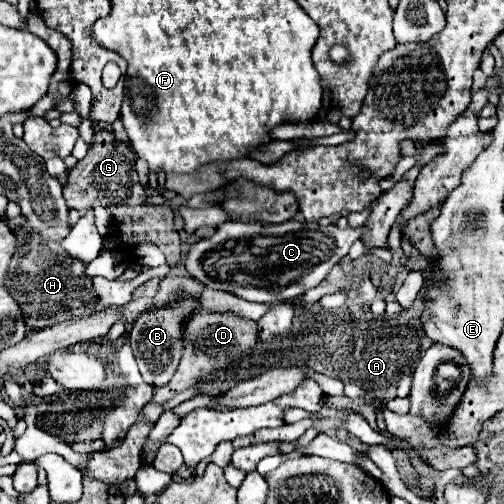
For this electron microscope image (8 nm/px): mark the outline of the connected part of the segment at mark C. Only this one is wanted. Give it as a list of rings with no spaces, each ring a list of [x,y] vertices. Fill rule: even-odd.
[[[294,218],[266,226],[228,220],[218,226],[214,236],[190,246],[186,268],[192,278],[208,288],[232,292],[248,302],[276,304],[282,300],[296,300],[326,278],[330,268],[348,254],[352,242],[356,242],[364,230],[364,226],[340,230],[338,226],[298,222]]]

